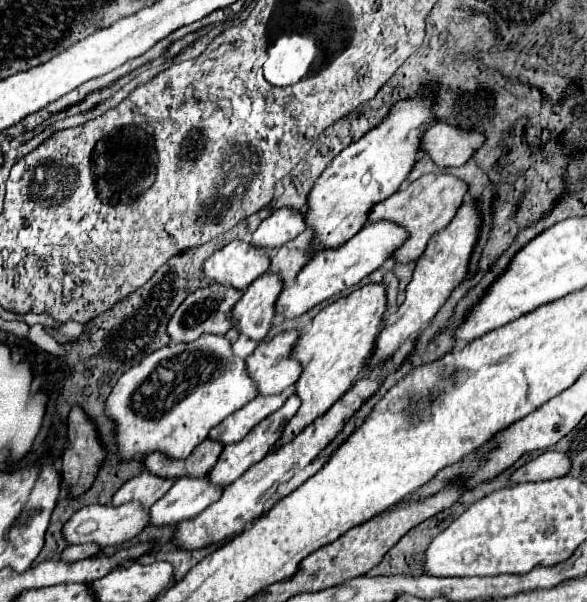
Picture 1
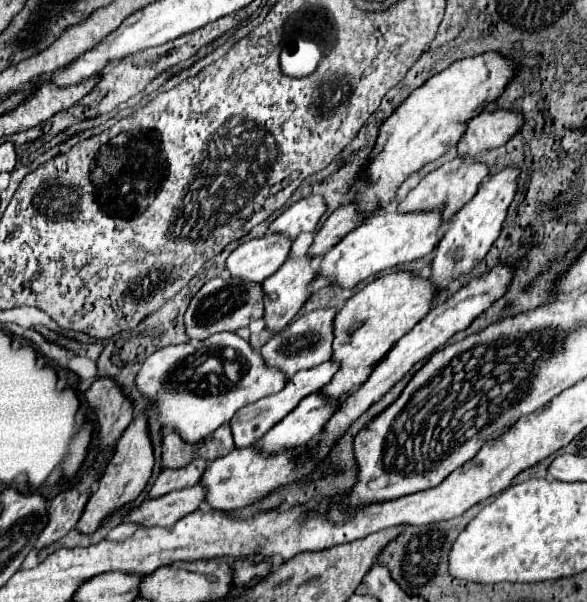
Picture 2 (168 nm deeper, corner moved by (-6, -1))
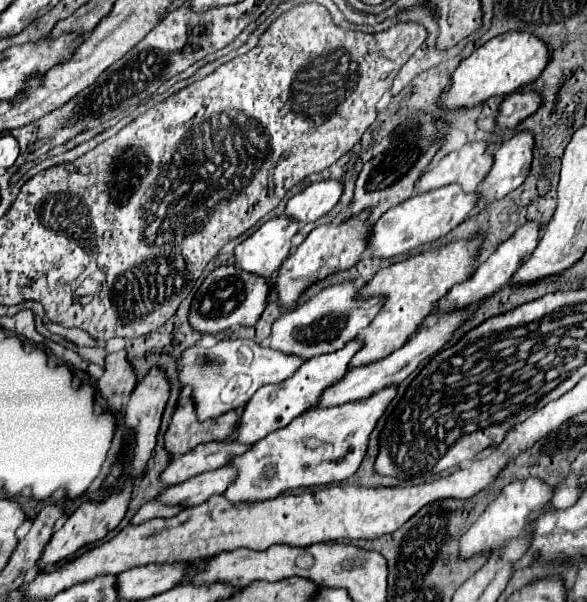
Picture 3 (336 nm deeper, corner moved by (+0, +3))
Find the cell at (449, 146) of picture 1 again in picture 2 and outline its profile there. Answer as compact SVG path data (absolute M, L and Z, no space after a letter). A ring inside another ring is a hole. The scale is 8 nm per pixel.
M485 110L467 122L467 130L457 144L457 152L461 158L475 158L483 150L499 148L519 130L521 124L523 120L517 112Z

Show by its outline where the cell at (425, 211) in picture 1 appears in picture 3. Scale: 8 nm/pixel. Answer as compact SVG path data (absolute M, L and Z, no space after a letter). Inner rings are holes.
M469 142L463 148L449 152L437 166L427 170L419 178L415 192L429 192L447 184L459 184L465 192L475 192L491 166L493 156L489 154L489 142Z

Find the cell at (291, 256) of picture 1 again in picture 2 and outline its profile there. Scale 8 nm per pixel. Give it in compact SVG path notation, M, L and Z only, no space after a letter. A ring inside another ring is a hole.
M347 204L343 208L337 208L321 226L321 230L315 234L313 244L309 246L307 256L309 258L321 258L329 248L333 248L347 232L355 230L363 218L359 218L353 204Z

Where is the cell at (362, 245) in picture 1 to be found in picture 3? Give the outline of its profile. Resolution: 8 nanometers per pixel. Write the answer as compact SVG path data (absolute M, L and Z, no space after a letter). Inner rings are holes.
M457 184L443 186L439 190L431 190L425 194L415 194L413 198L393 206L379 218L379 222L371 230L369 248L373 248L373 254L379 258L391 258L391 256L409 252L421 244L427 244L445 236L463 220L467 220L475 208L477 208L477 192L467 194Z

